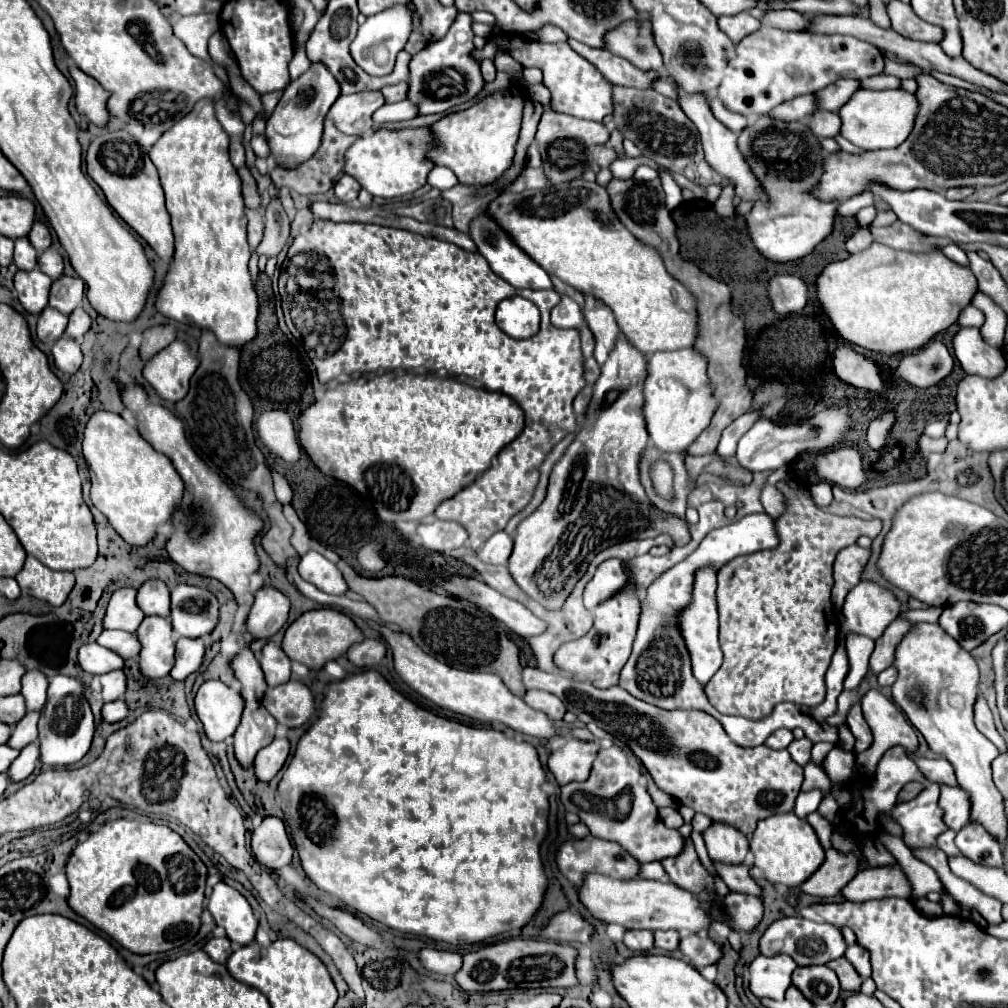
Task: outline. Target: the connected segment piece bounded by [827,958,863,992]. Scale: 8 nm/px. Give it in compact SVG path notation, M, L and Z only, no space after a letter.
M845 958L831 960L831 962L827 962L827 966L837 972L843 990L847 990L847 992L857 992L857 990L861 988L863 978L855 972L855 968L851 968L851 962L847 962Z

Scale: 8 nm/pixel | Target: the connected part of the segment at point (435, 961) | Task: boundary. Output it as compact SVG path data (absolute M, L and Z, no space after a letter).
M423 948L419 952L419 960L429 972L435 972L435 974L455 974L461 968L461 956L449 950Z

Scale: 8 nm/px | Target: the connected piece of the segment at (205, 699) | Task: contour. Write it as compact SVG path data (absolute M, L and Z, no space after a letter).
M207 680L195 696L195 710L211 742L233 736L243 712L243 698L221 680Z

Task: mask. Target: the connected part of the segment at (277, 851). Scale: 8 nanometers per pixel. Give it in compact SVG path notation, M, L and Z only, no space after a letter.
M267 816L261 826L253 830L251 836L251 850L255 858L273 870L279 870L291 862L293 848L285 832L283 820L275 816Z

